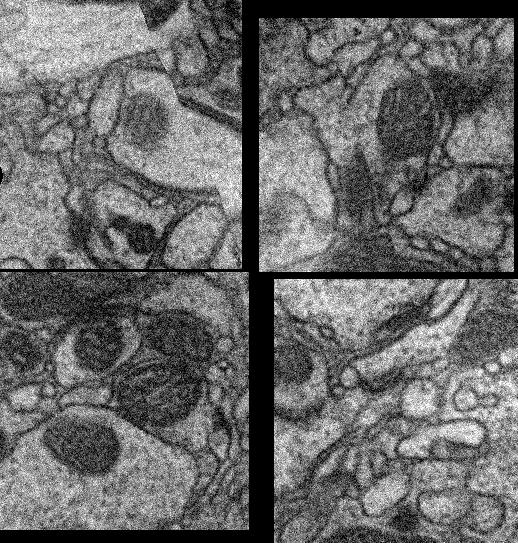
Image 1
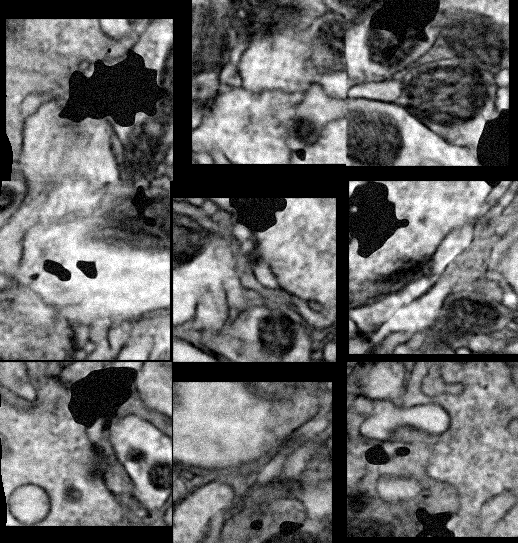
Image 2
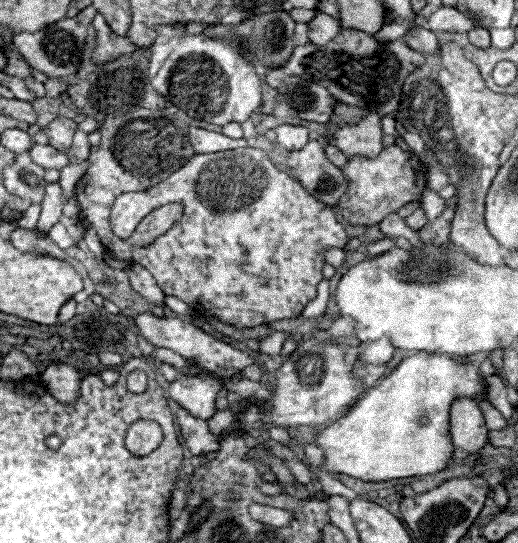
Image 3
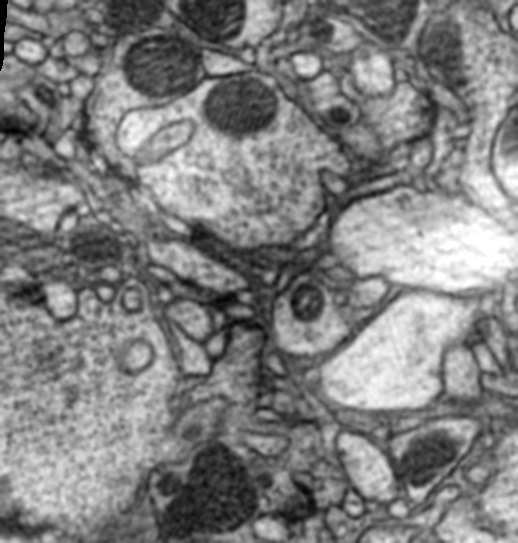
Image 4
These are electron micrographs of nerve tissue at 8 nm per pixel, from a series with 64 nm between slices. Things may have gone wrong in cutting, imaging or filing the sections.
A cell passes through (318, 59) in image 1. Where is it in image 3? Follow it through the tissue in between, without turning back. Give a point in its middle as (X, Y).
(502, 38)

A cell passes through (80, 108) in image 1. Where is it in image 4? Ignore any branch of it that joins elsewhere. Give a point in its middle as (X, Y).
(496, 339)

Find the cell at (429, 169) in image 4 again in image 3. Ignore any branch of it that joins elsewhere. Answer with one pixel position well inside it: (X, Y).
(431, 203)

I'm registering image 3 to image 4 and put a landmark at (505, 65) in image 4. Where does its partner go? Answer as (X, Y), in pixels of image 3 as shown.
(493, 122)

